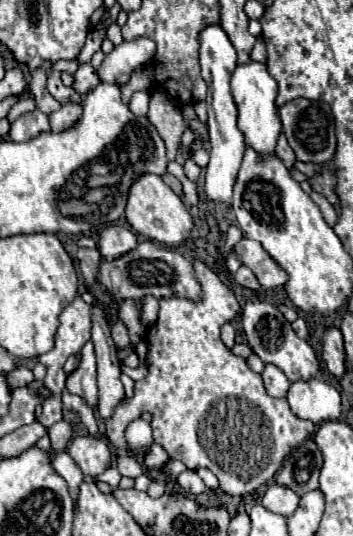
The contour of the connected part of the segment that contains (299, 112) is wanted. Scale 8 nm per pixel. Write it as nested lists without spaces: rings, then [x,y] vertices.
[[[296,99],[280,107],[278,113],[282,119],[282,133],[286,135],[290,147],[294,149],[300,161],[326,163],[332,159],[334,149],[336,149],[336,135],[334,135],[334,117],[332,117],[332,109],[328,103]]]

